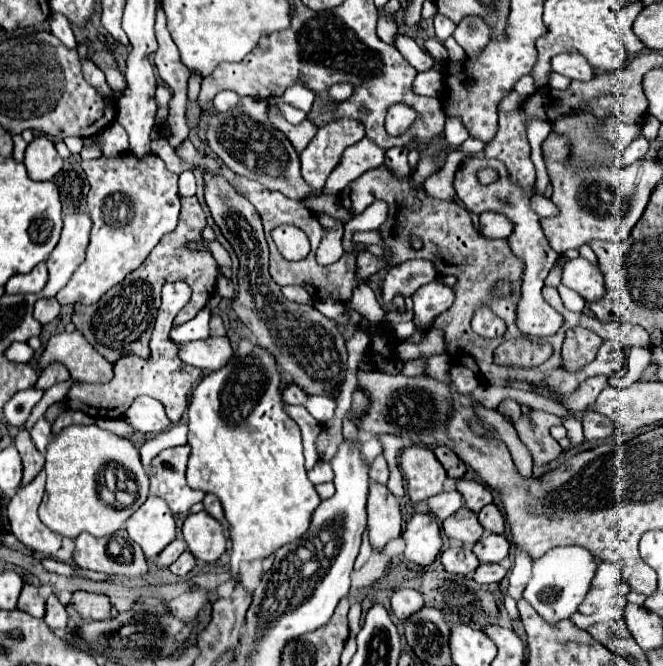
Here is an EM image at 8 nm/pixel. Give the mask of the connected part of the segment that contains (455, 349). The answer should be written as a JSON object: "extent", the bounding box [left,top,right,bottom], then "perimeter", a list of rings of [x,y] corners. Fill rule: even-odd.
{"extent":[339,164,643,394],"perimeter":[[[381,164],[379,168],[365,172],[361,178],[351,182],[339,194],[341,206],[345,210],[349,210],[353,216],[363,212],[375,200],[383,200],[389,206],[389,216],[379,226],[379,234],[381,234],[381,240],[383,240],[383,256],[391,256],[389,266],[397,266],[399,262],[413,260],[413,258],[423,258],[423,260],[433,262],[437,274],[445,274],[445,276],[451,274],[451,276],[457,278],[457,284],[453,286],[455,302],[453,302],[453,306],[449,310],[445,310],[443,316],[437,316],[433,326],[437,326],[437,328],[441,328],[445,332],[445,344],[447,344],[449,358],[453,362],[459,362],[463,366],[471,368],[479,378],[489,380],[493,386],[501,386],[503,380],[507,380],[507,378],[517,378],[517,380],[545,382],[555,392],[569,394],[589,376],[597,376],[597,374],[611,376],[611,374],[615,374],[625,364],[625,352],[623,352],[625,346],[633,346],[633,342],[643,342],[643,328],[639,328],[639,326],[633,328],[633,324],[629,324],[629,322],[599,322],[595,316],[587,316],[583,312],[581,314],[569,312],[563,306],[557,288],[549,288],[547,290],[547,302],[553,308],[557,308],[557,312],[561,312],[565,316],[563,328],[557,334],[547,338],[547,342],[553,346],[553,356],[547,362],[543,362],[541,366],[535,366],[535,368],[507,368],[507,366],[493,364],[493,350],[503,340],[519,336],[519,334],[522,335],[515,321],[517,318],[517,304],[519,298],[521,298],[523,274],[517,274],[517,272],[511,272],[511,270],[513,268],[523,268],[523,264],[509,250],[507,238],[493,240],[493,238],[481,236],[481,232],[473,228],[471,216],[463,206],[459,206],[457,202],[445,202],[445,200],[431,198],[425,192],[423,184],[413,184],[413,172],[409,172],[407,176],[401,178],[389,166]],[[411,234],[415,234],[415,236],[419,236],[423,240],[423,248],[417,250],[417,252],[407,246],[407,238]],[[501,279],[510,282],[512,293],[507,298],[492,298],[490,294],[494,290],[495,280]],[[482,304],[488,306],[495,314],[507,321],[506,324],[509,324],[503,338],[489,340],[489,338],[481,338],[479,334],[475,334],[471,330],[473,310]],[[573,326],[583,326],[583,328],[593,330],[595,334],[599,334],[603,338],[603,346],[599,348],[593,362],[589,362],[581,370],[569,372],[569,370],[563,370],[563,366],[561,366],[561,344],[565,340],[565,330],[569,330]]]}

